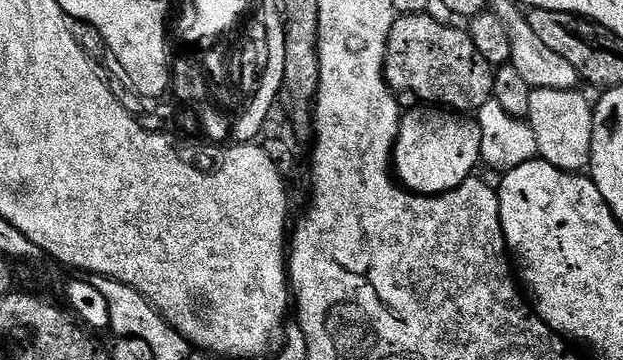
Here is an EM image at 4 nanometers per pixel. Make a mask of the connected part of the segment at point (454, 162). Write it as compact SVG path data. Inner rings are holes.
M418 105L415 111L410 111L402 119L402 124L397 124L396 138L392 143L392 171L396 176L397 182L408 191L413 191L416 195L442 195L445 191L452 190L453 187L459 187L465 179L471 178L475 174L474 166L479 166L482 157L482 135L478 132L477 126L470 123L461 114L455 113L449 109L439 109L434 105Z

